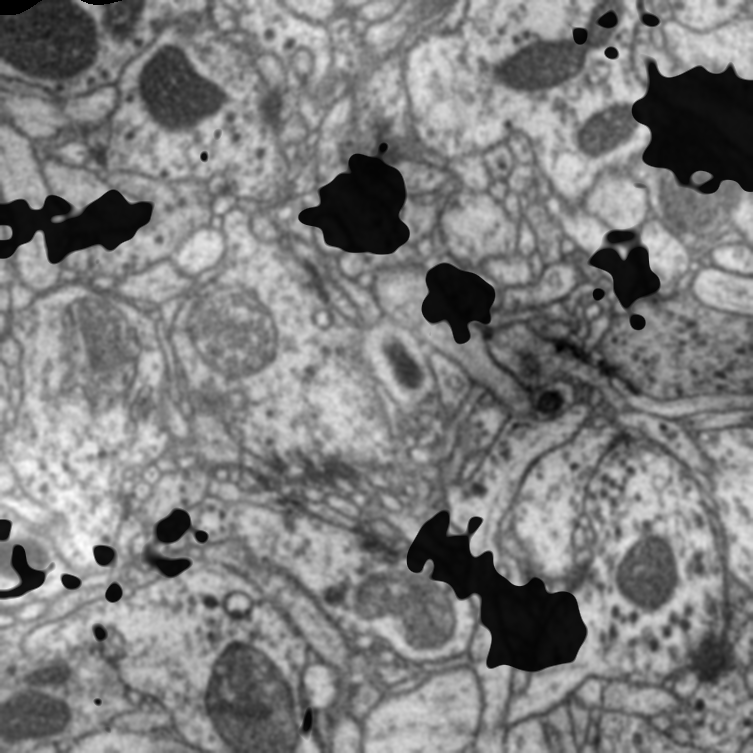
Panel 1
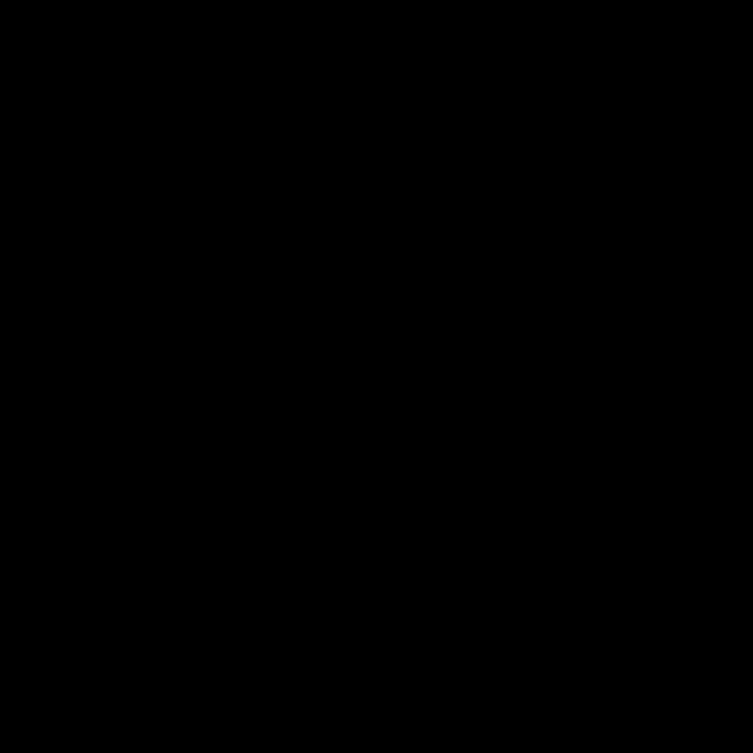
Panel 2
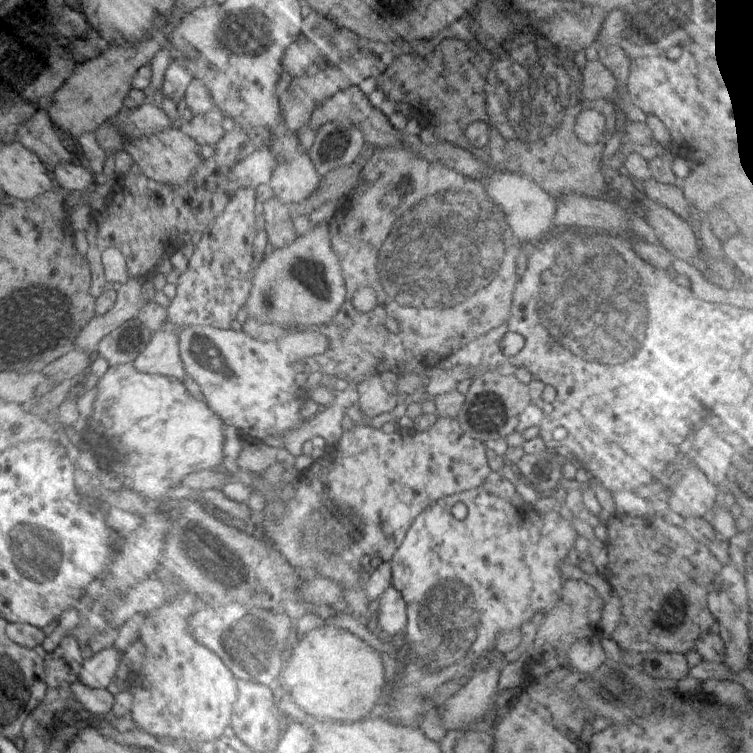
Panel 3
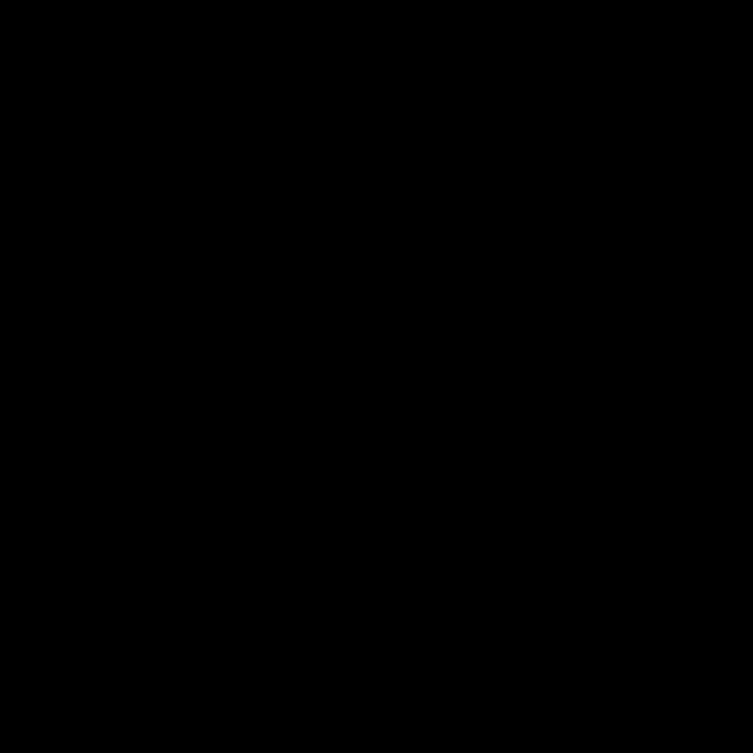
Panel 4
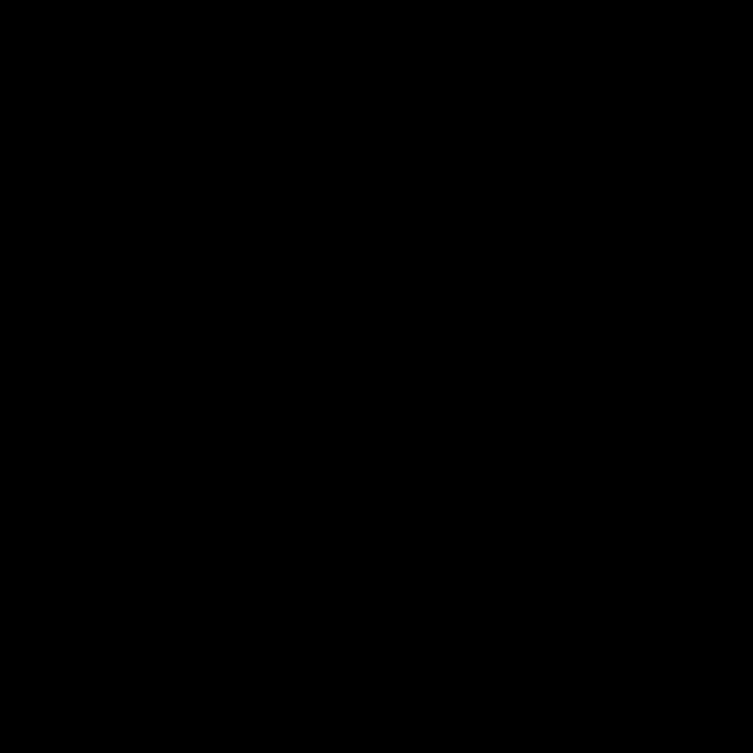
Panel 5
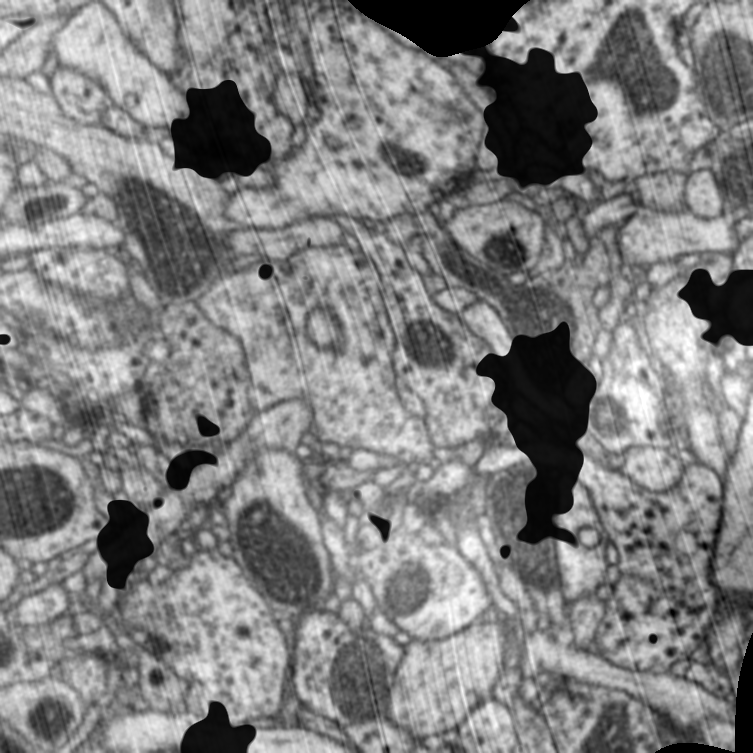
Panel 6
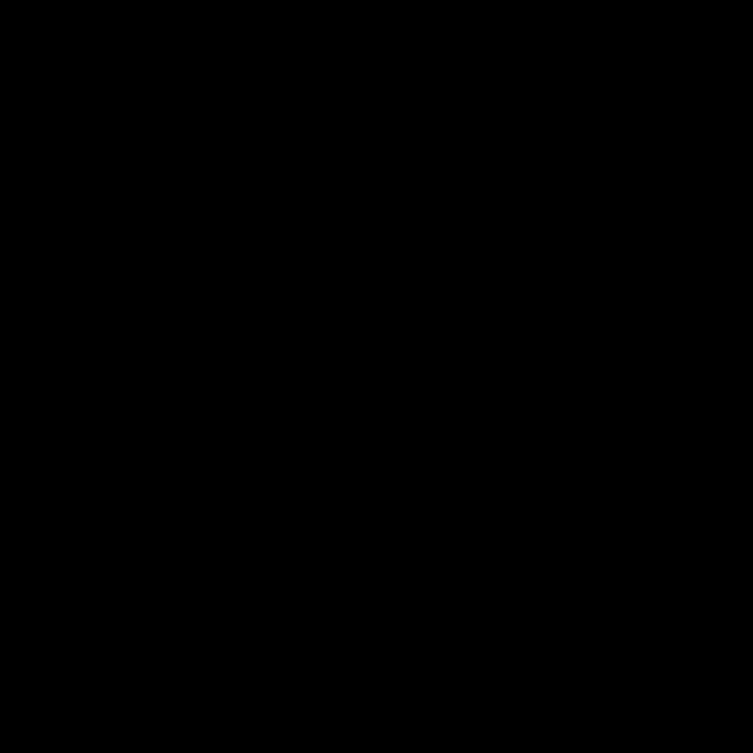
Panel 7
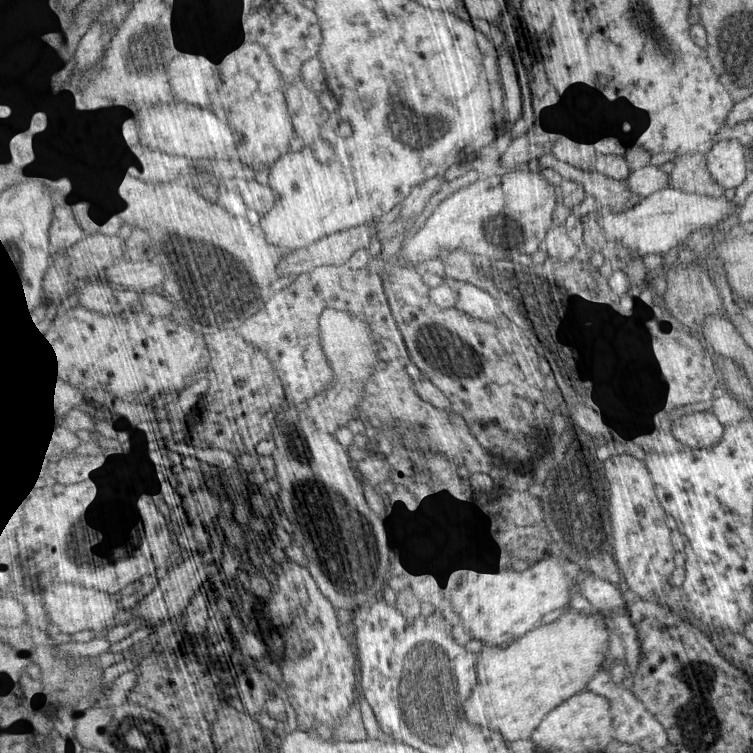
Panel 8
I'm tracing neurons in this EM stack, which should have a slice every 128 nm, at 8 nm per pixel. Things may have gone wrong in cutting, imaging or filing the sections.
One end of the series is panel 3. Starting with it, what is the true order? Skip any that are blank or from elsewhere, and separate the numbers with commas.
3, 1, 6, 8

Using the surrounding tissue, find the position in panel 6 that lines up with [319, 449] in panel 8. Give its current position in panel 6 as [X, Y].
[276, 459]

